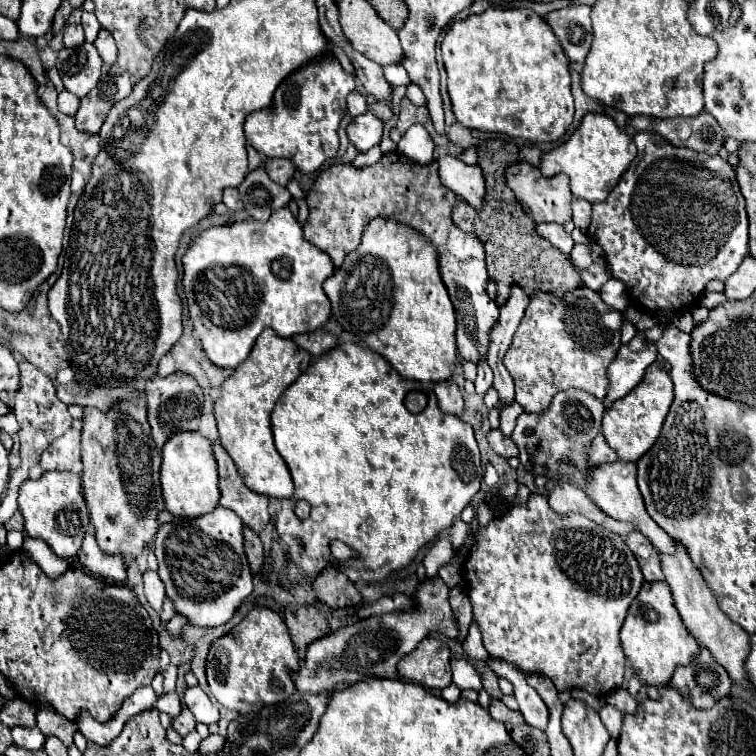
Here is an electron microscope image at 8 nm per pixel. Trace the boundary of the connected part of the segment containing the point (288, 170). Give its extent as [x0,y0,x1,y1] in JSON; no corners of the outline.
[265,159,297,187]

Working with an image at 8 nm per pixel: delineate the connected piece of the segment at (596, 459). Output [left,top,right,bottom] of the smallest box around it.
[589,435,617,465]

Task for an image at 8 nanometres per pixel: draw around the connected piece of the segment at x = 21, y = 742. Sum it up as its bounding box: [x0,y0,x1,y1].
[11,727,45,749]

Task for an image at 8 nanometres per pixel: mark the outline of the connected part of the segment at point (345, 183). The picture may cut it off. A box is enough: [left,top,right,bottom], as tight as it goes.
[303,151,499,363]

